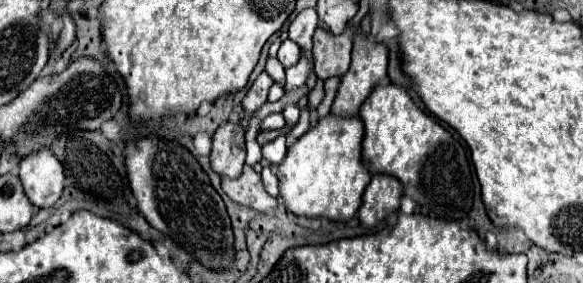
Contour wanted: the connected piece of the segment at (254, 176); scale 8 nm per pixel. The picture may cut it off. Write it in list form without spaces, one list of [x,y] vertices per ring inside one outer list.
[[[246,165],[242,175],[238,179],[222,179],[222,189],[224,193],[238,205],[250,207],[254,211],[264,213],[268,207],[276,207],[278,201],[274,197],[270,197],[266,193],[266,189],[262,189],[262,181],[260,175]]]

